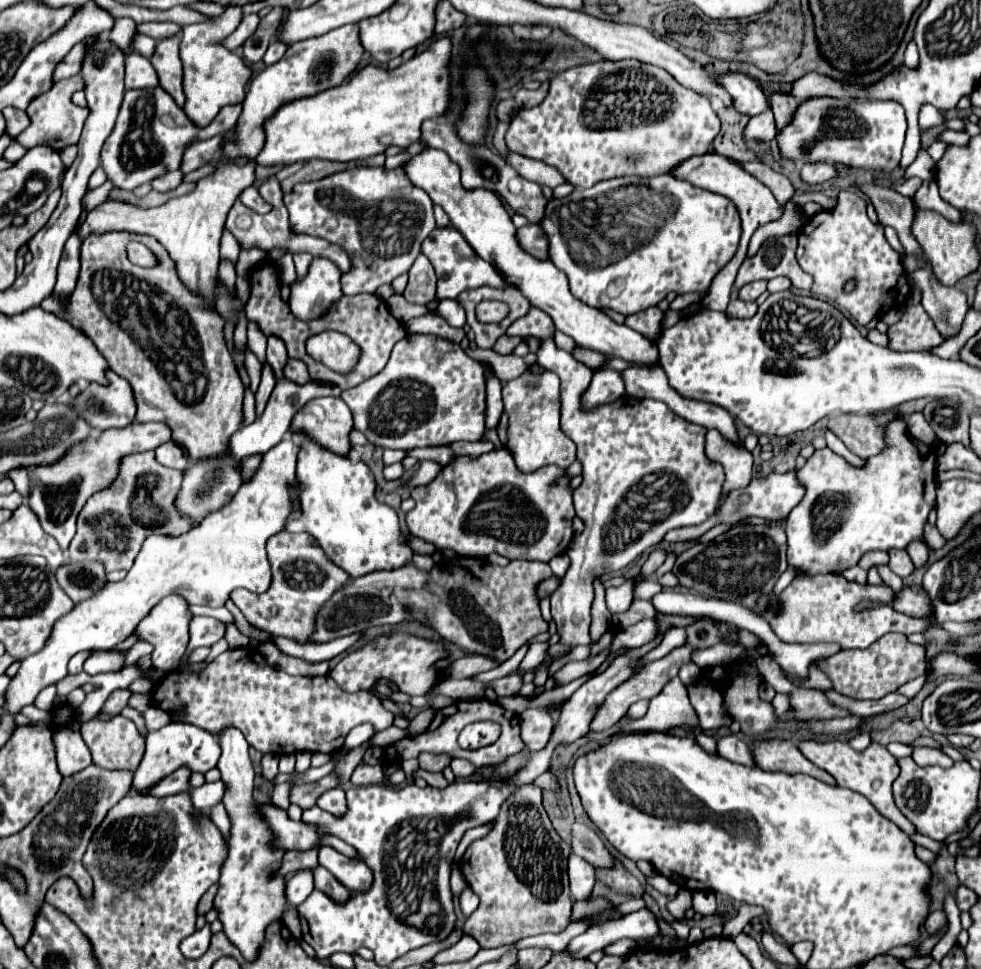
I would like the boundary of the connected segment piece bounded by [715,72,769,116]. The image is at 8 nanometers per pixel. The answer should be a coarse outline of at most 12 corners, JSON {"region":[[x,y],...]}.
{"region":[[733,72],[715,76],[733,96],[739,114],[757,116],[769,106],[751,78]]}

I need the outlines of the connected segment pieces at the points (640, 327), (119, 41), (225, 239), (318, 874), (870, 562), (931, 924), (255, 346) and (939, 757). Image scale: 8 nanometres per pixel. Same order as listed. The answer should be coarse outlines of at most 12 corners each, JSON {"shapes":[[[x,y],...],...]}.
{"shapes":[[[657,306],[625,316],[625,326],[655,342],[663,310]],[[121,18],[109,40],[123,54],[133,50],[137,24]],[[231,232],[221,236],[221,256],[237,262],[239,242]],[[313,868],[315,888],[345,902],[345,888],[327,868]],[[867,552],[859,566],[869,570],[875,564],[887,564],[885,552]],[[937,910],[927,916],[923,930],[937,932],[947,922],[945,912]],[[247,326],[247,346],[265,364],[267,338],[257,326]],[[915,748],[919,766],[951,768],[953,760],[937,748]]]}

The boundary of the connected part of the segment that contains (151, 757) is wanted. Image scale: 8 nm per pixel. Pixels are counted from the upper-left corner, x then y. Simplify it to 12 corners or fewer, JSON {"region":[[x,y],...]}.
{"region":[[171,722],[145,736],[133,792],[147,796],[179,766],[205,774],[221,748],[197,726]]}

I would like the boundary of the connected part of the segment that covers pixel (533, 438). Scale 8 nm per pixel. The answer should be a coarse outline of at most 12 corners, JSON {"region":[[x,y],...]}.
{"region":[[553,372],[503,386],[501,444],[521,472],[569,468]]}

